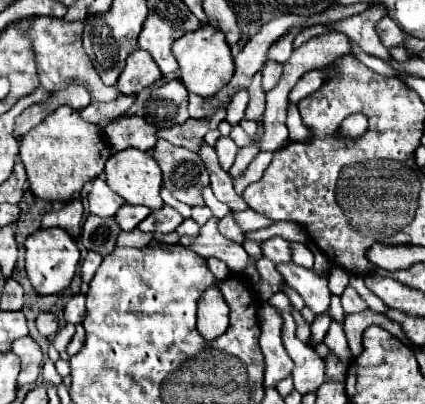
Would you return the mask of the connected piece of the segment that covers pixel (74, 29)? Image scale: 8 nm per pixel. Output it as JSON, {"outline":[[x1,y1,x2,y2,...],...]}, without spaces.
{"outline":[[39,16,33,20,27,34,33,40,35,62,37,62,39,76,41,76,41,86,49,92,55,92,57,88,65,88,65,84,79,80,79,84,85,84,91,90,91,96,97,102,109,102,113,98,119,98,121,96,119,88,105,86,101,82,99,74,95,72,89,56,85,54,85,50,81,46,81,30,83,30,81,22,65,22,65,20,49,18,49,16]]}

